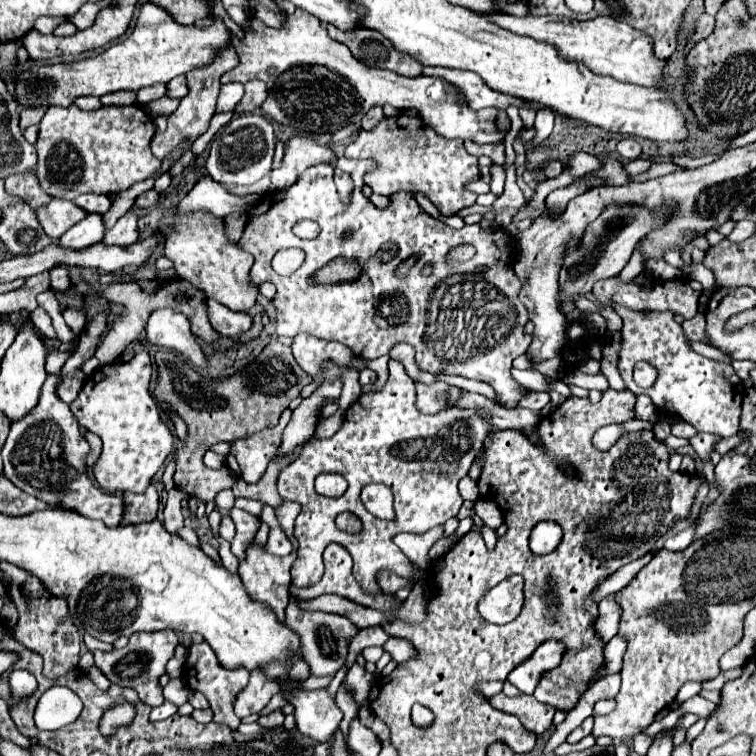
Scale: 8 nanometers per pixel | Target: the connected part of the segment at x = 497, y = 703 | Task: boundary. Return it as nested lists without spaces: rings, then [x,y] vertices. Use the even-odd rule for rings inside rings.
[[[497,693],[489,699],[491,707],[511,713],[519,717],[523,727],[535,735],[545,733],[552,726],[553,716],[556,709],[546,703],[541,703],[535,697],[507,697],[505,693]]]

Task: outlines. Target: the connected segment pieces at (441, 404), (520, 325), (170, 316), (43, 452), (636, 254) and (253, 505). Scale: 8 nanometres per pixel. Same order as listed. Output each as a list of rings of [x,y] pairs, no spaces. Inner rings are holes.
[[[417,383],[417,409],[421,409],[421,413],[437,413],[449,407],[451,401],[459,399],[459,393],[461,389],[447,383]]]
[[[339,153],[335,167],[329,163],[309,167],[289,189],[277,191],[273,197],[267,195],[249,213],[249,225],[239,245],[255,257],[249,275],[251,283],[261,285],[263,281],[271,281],[277,287],[273,297],[273,305],[279,311],[273,319],[277,335],[313,333],[321,339],[341,341],[363,359],[377,359],[387,355],[395,343],[409,341],[415,345],[417,365],[423,371],[483,381],[495,389],[497,405],[507,409],[517,407],[529,389],[513,379],[511,361],[525,353],[533,341],[523,331],[529,321],[529,311],[519,301],[523,281],[511,269],[517,257],[517,239],[503,229],[483,229],[479,223],[451,229],[425,213],[408,192],[392,194],[389,205],[379,209],[361,193],[363,177],[371,167],[371,161],[355,161]],[[335,171],[353,177],[349,203],[339,199],[333,183]],[[305,217],[321,225],[321,235],[311,241],[297,239],[291,231],[293,223]],[[347,227],[355,229],[355,235],[349,239],[343,237]],[[457,245],[473,245],[475,255],[467,263],[447,265],[447,253]],[[281,247],[301,247],[305,251],[303,267],[291,277],[281,277],[271,269],[271,259]],[[411,255],[419,255],[419,259],[407,279],[401,281],[395,277],[395,269]],[[335,257],[359,259],[363,275],[355,281],[335,285],[311,281],[313,273]],[[489,259],[493,261],[489,263]],[[429,263],[435,263],[437,271],[431,277],[423,277],[421,269]],[[389,327],[397,329],[397,333],[391,337],[379,335],[385,329],[389,333]]]
[[[163,307],[163,309],[151,313],[145,329],[149,329],[151,345],[175,349],[177,353],[183,353],[193,367],[205,369],[205,365],[207,365],[205,357],[189,327],[191,327],[191,323],[183,313]]]
[[[49,375],[37,409],[23,417],[21,421],[11,425],[11,433],[3,447],[3,463],[5,463],[5,477],[17,485],[21,491],[49,503],[49,505],[65,505],[67,509],[75,509],[77,513],[99,519],[109,527],[117,527],[123,521],[125,501],[117,495],[107,495],[93,487],[85,473],[85,455],[89,451],[87,441],[79,433],[77,419],[69,411],[57,393],[57,375]]]
[[[639,245],[635,247],[635,251],[633,251],[633,255],[631,255],[631,259],[629,259],[629,263],[623,267],[623,271],[619,273],[619,277],[623,279],[623,281],[629,281],[629,279],[635,279],[639,273],[643,273],[645,271],[645,263],[643,263],[643,253],[639,251]]]
[[[237,499],[237,501],[235,501],[235,507],[247,511],[247,513],[251,513],[251,515],[255,515],[255,517],[261,521],[261,513],[263,513],[265,503],[263,503],[263,501],[255,501],[255,499]]]

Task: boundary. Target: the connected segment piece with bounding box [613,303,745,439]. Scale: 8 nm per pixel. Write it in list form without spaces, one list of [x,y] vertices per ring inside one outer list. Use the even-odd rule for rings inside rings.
[[[613,303],[613,309],[621,315],[623,319],[623,329],[621,329],[621,349],[619,349],[619,361],[617,361],[617,369],[627,385],[627,389],[635,395],[649,395],[651,401],[655,403],[659,415],[665,417],[673,417],[677,415],[679,419],[691,423],[697,431],[705,431],[705,433],[715,433],[723,439],[733,437],[739,433],[739,415],[741,415],[741,399],[743,399],[743,385],[741,379],[737,377],[735,369],[731,363],[723,363],[723,361],[715,361],[715,359],[707,359],[699,353],[695,353],[689,345],[689,339],[683,333],[681,323],[675,321],[675,313],[673,311],[631,311],[627,307],[621,307],[617,303]],[[637,361],[649,361],[657,371],[657,383],[649,389],[641,389],[639,385],[635,385],[633,381],[633,365]]]

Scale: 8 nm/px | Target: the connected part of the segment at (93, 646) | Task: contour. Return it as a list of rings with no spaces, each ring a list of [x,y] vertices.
[[[89,634],[84,635],[84,643],[90,651],[99,649],[105,652],[109,652],[113,649],[112,644],[99,641],[98,639]]]

